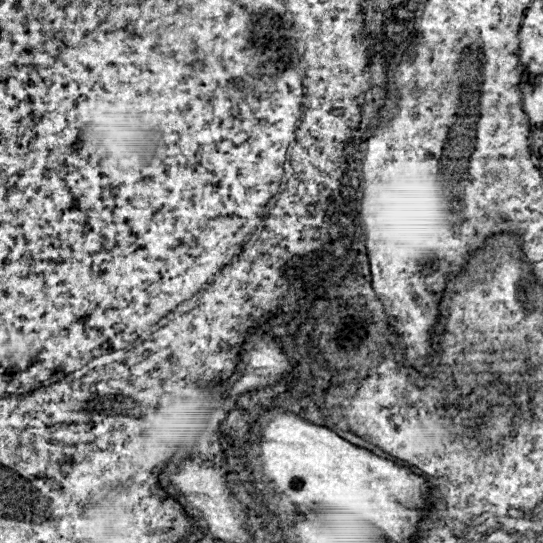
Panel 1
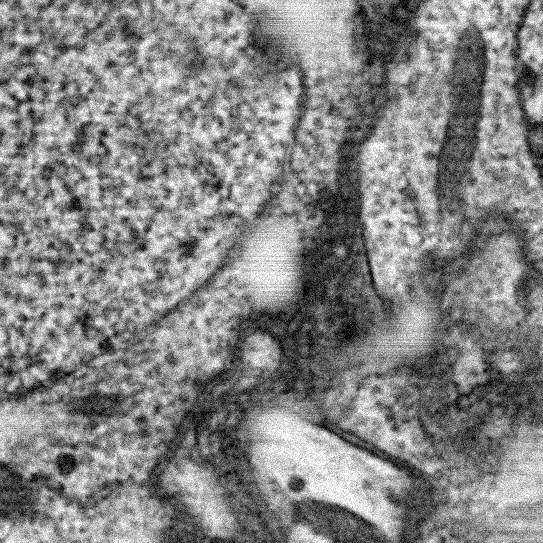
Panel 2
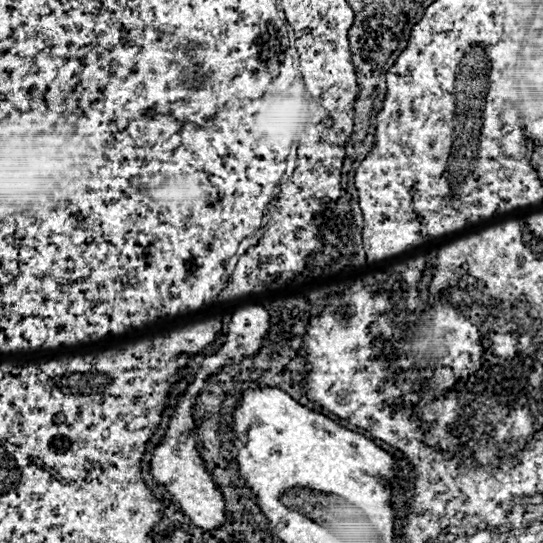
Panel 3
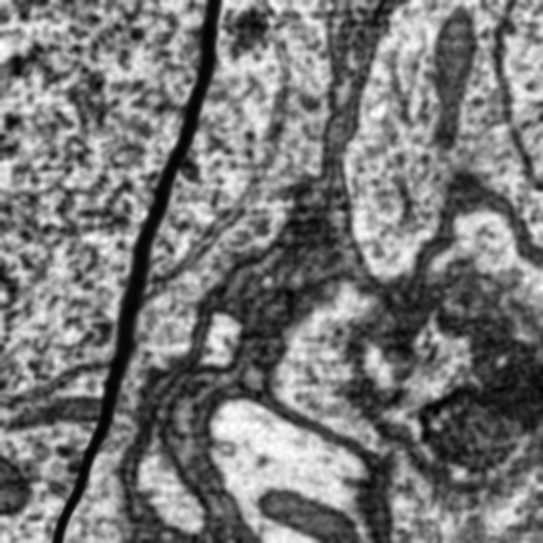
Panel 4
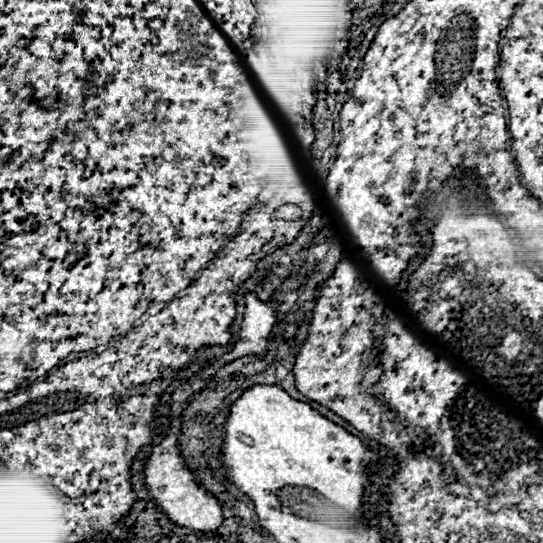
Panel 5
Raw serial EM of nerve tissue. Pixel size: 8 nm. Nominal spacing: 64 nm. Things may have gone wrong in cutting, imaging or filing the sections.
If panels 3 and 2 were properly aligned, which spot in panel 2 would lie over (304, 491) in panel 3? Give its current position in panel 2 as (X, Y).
(306, 503)

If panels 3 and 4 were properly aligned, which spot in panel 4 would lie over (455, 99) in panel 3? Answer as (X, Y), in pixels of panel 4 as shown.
(439, 79)

